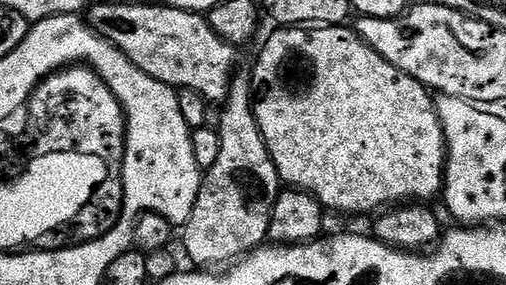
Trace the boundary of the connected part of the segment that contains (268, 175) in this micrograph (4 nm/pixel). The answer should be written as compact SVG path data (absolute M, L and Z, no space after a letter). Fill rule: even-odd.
M238 77L231 82L220 112L214 164L205 168L192 217L188 217L181 228L182 247L187 257L194 262L191 264L202 269L233 264L263 246L268 239L273 206L280 192L278 170L254 116L249 78Z

